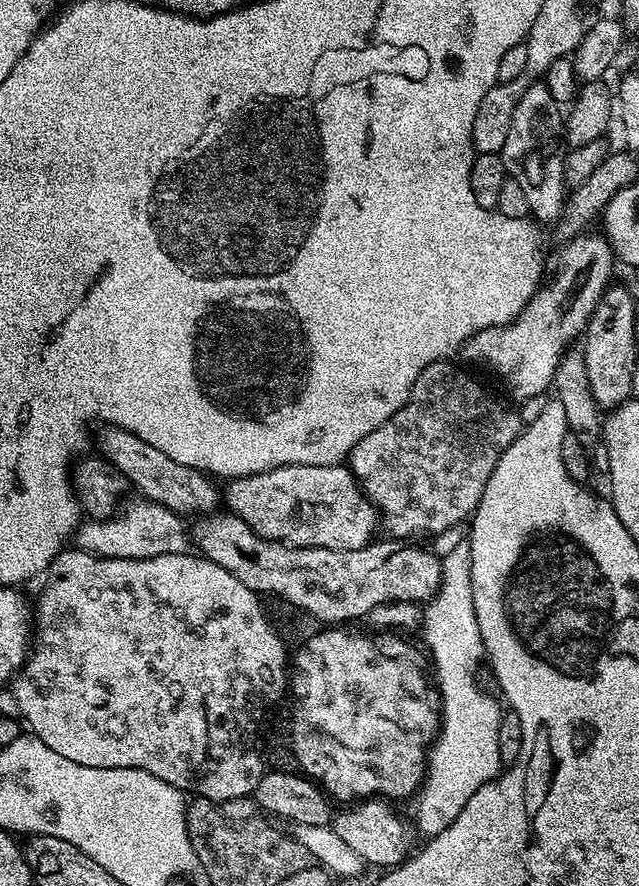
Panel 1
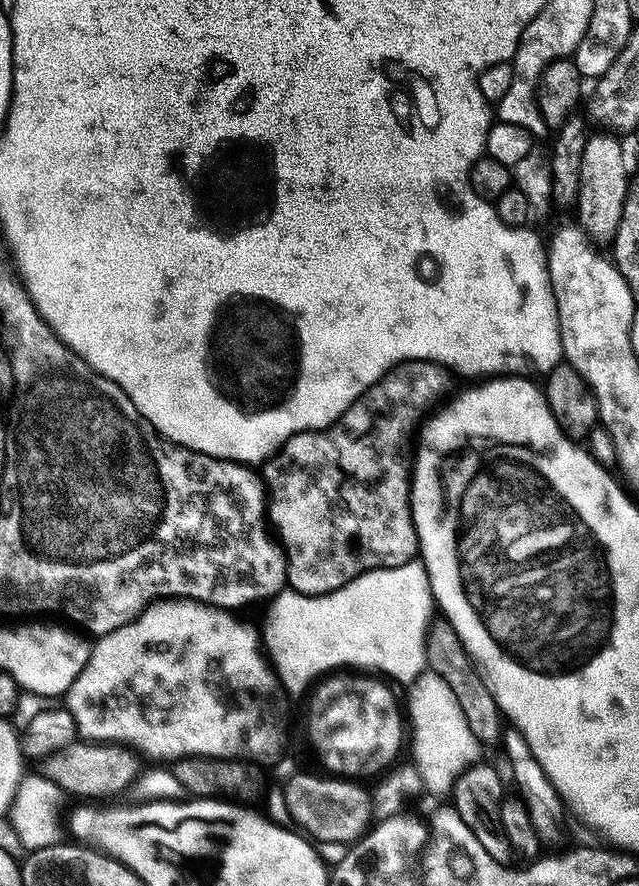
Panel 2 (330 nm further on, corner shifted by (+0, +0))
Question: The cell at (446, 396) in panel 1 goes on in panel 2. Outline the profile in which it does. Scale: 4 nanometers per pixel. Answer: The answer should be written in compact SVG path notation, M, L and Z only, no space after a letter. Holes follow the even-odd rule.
M405 360L404 363L400 364L393 371L389 372L387 376L384 377L380 383L375 384L369 392L364 393L363 396L357 398L353 404L344 411L343 416L340 419L333 422L333 424L328 425L327 428L318 428L315 432L299 432L298 435L292 436L288 441L278 449L275 456L271 457L263 465L264 472L262 471L263 479L266 481L267 491L270 493L270 522L272 516L272 522L276 526L277 530L280 531L280 536L278 535L279 543L282 545L288 562L288 578L287 583L290 585L291 591L300 592L303 596L325 596L328 592L333 592L342 587L343 584L348 584L352 580L356 580L363 572L372 572L376 568L393 568L394 566L402 566L406 562L417 559L418 549L420 546L420 539L416 536L416 527L412 521L412 502L410 499L410 493L412 490L412 482L410 479L410 448L408 452L408 443L413 443L414 433L421 427L422 421L433 411L432 408L444 395L448 392L448 387L452 384L452 379L454 379L453 373L449 369L445 368L442 364L435 364L432 360Z

